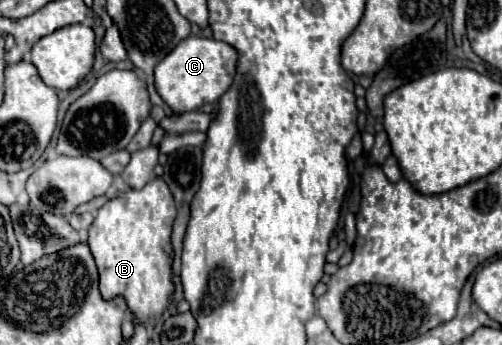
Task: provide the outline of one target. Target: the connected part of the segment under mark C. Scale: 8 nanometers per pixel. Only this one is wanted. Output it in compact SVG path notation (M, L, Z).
M186 37L168 53L154 69L154 87L162 101L174 113L188 113L200 109L206 103L216 103L220 95L230 87L236 73L236 49L228 43L206 39L206 37Z

